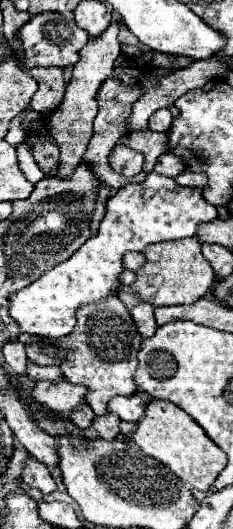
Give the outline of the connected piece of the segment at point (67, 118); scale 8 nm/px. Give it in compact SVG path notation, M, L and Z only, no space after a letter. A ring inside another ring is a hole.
M112 22L100 36L94 36L88 40L88 44L80 50L80 60L74 64L72 78L66 86L66 94L62 104L50 114L50 138L60 146L60 168L58 176L68 178L80 164L90 136L92 136L92 120L98 112L98 102L96 102L96 92L100 84L112 76L114 72L114 60L120 56L120 40L118 40L120 26L118 22Z

